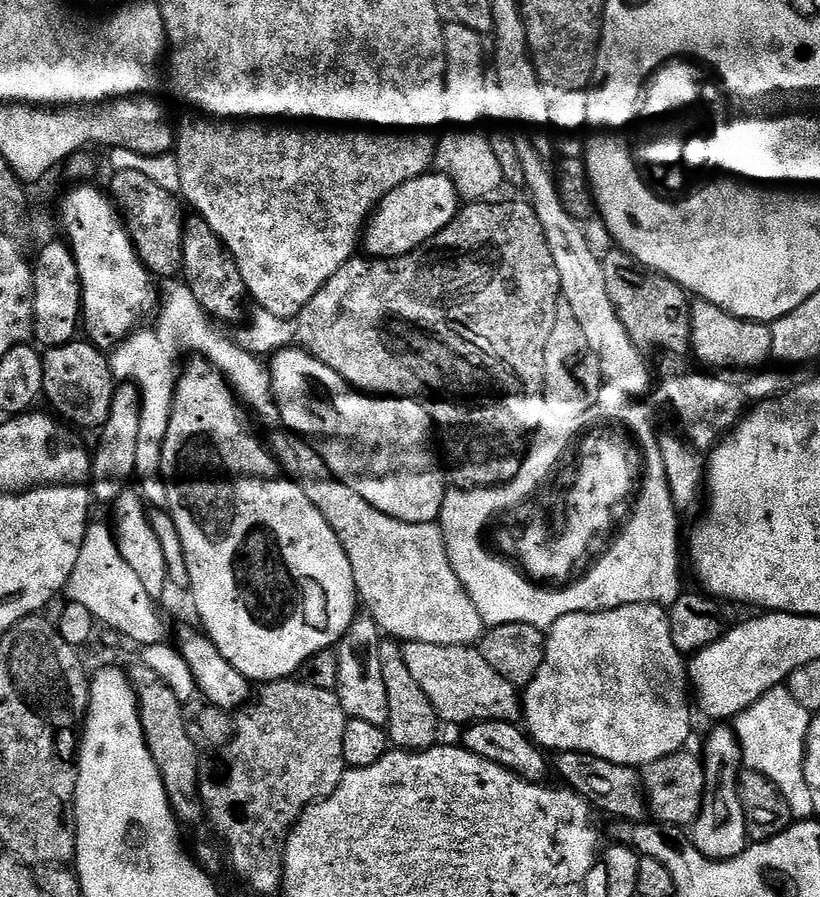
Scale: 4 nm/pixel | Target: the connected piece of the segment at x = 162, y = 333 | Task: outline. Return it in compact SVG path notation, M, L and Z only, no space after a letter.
M164 278L159 281L155 316L152 328L137 327L136 331L111 349L108 369L112 372L113 381L134 384L140 393L136 462L138 484L140 480L138 488L143 499L153 509L163 509L166 505L166 485L160 477L162 446L166 440L166 430L170 426L172 394L176 390L178 369L182 364L180 355L183 352L192 352L188 354L195 354L211 362L235 392L241 405L251 415L253 412L266 427L279 429L281 422L269 365L261 357L240 348L235 339L223 336L218 330L220 328L204 313L202 306L198 306L198 298L194 298L190 286L186 286L183 279Z

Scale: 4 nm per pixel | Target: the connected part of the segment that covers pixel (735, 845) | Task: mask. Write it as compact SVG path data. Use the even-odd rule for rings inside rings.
M716 726L702 744L704 762L704 801L700 816L690 825L690 839L708 860L729 860L742 854L750 841L746 830L746 814L738 802L736 783L742 771L740 743L728 726Z

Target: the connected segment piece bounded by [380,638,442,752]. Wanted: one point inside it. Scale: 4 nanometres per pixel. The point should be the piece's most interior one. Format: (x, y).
(413, 724)

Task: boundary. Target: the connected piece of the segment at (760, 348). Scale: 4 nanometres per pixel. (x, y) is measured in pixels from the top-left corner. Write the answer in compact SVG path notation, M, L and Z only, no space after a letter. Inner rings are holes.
M699 298L693 299L691 305L692 347L690 352L705 364L703 365L705 369L716 374L728 374L724 372L748 374L753 370L763 369L767 365L764 363L773 359L769 325L759 324L757 320L743 320L732 316L729 312L723 312L721 308L714 306L714 302L706 302Z

